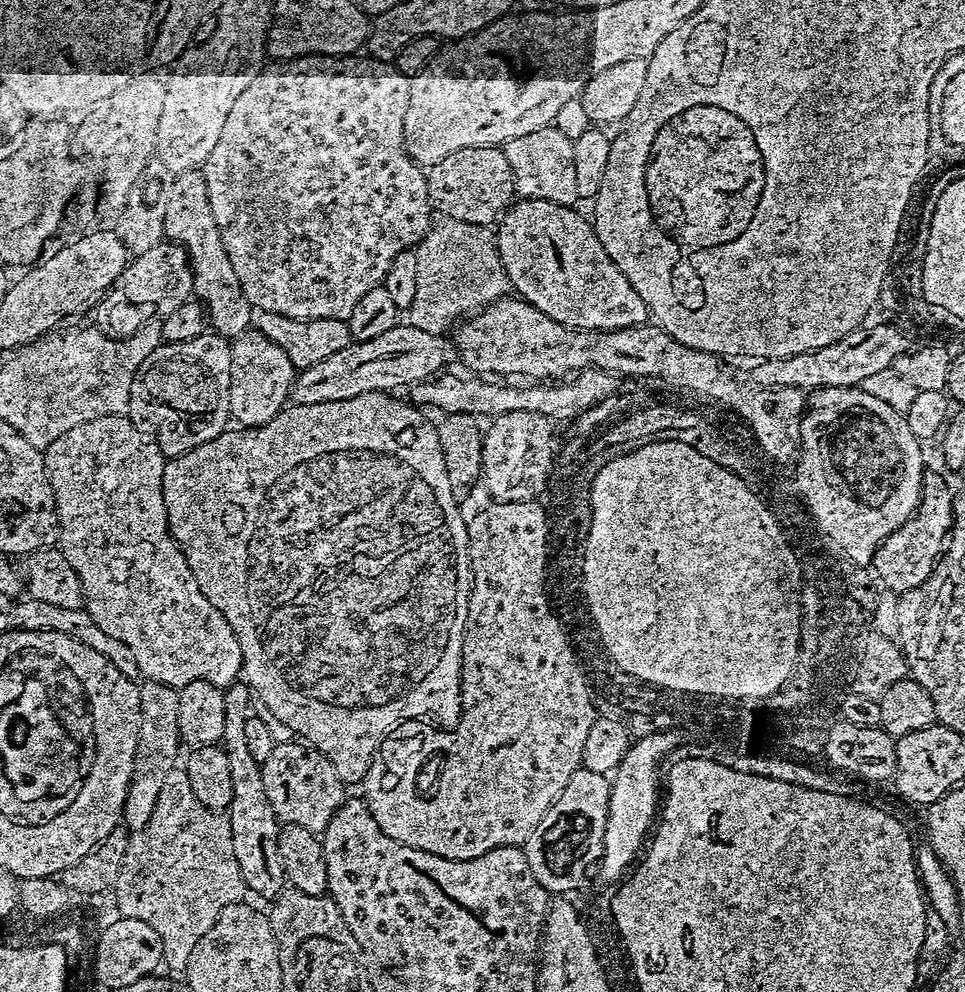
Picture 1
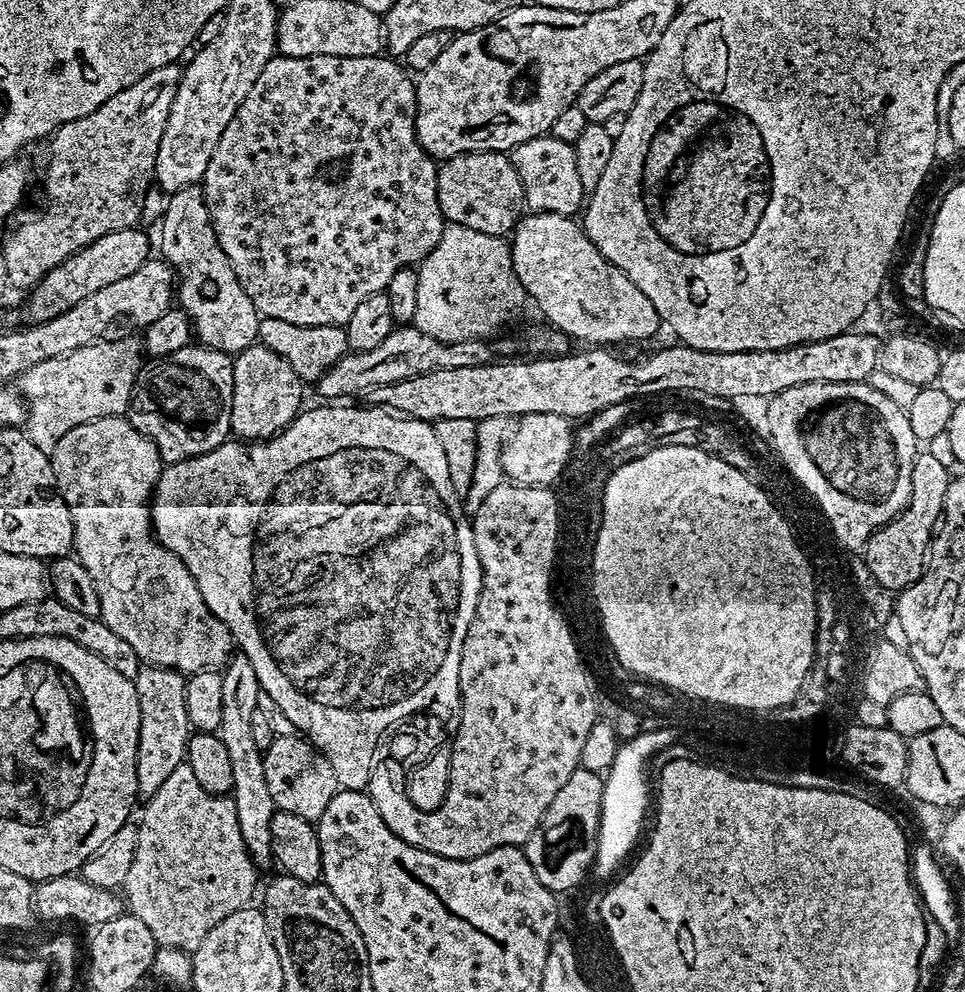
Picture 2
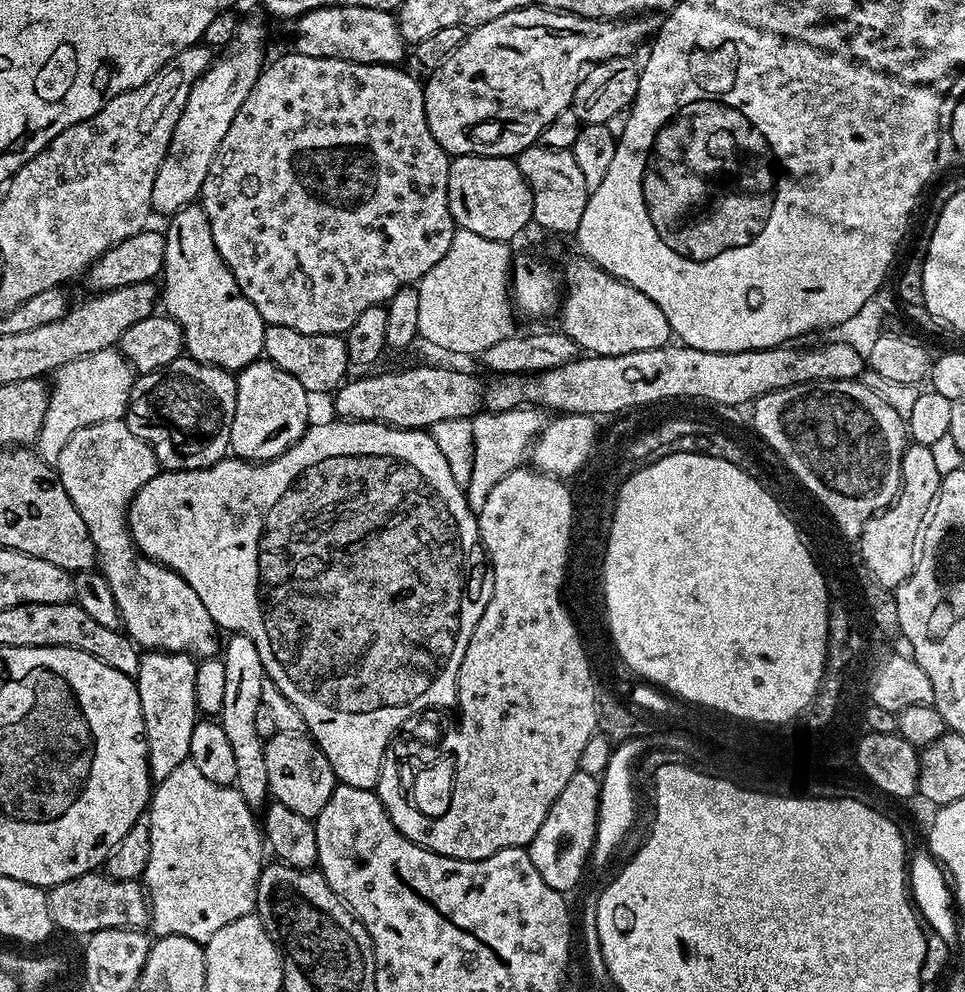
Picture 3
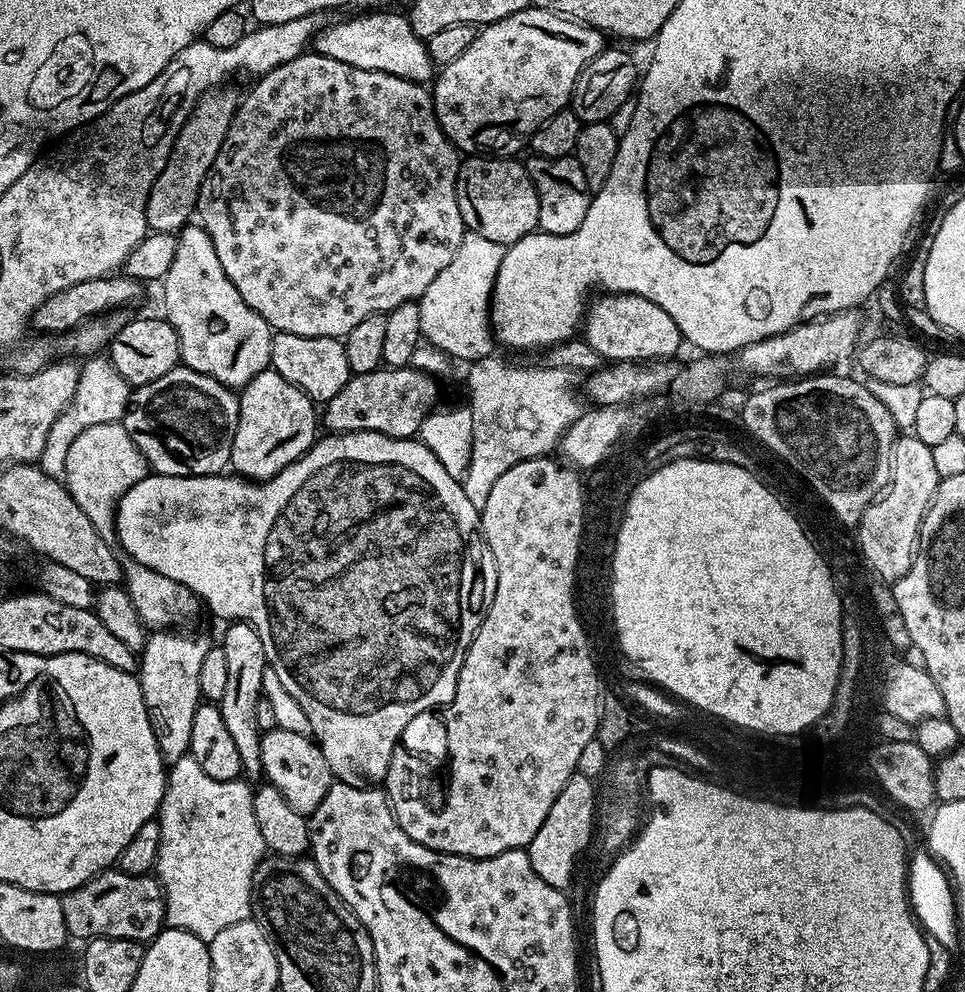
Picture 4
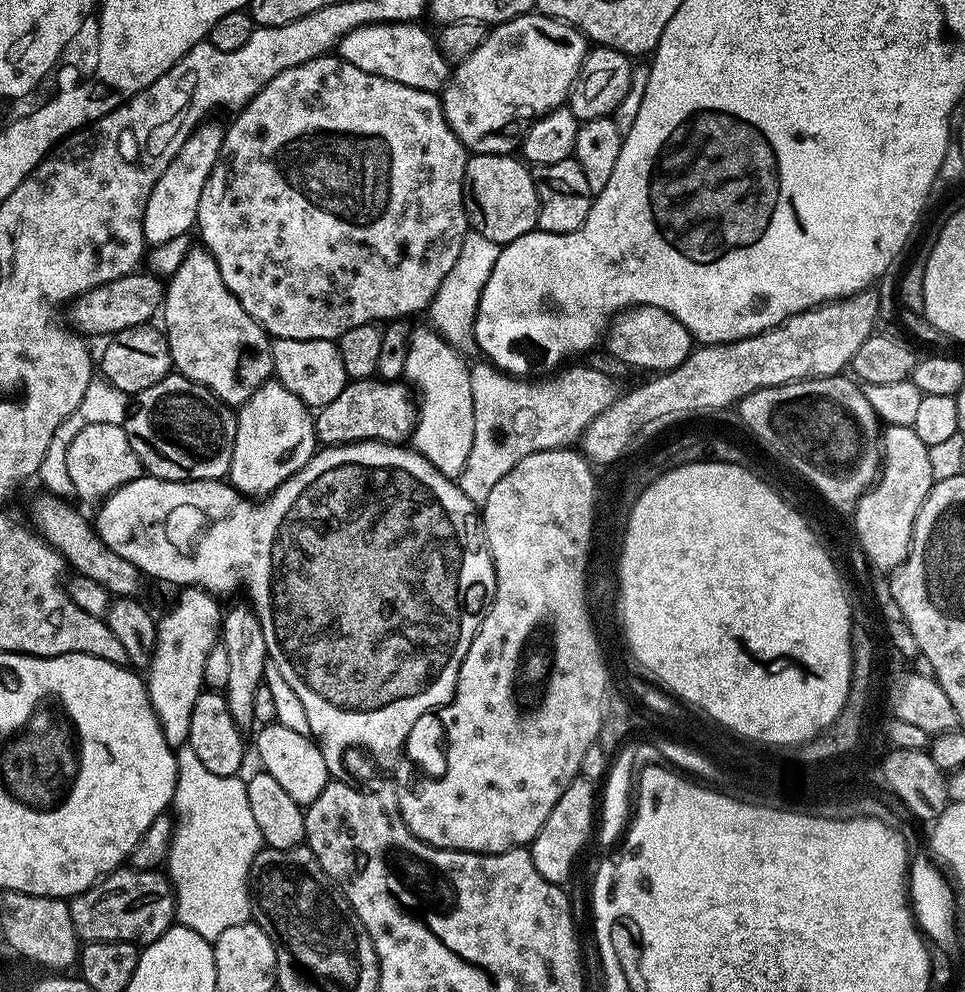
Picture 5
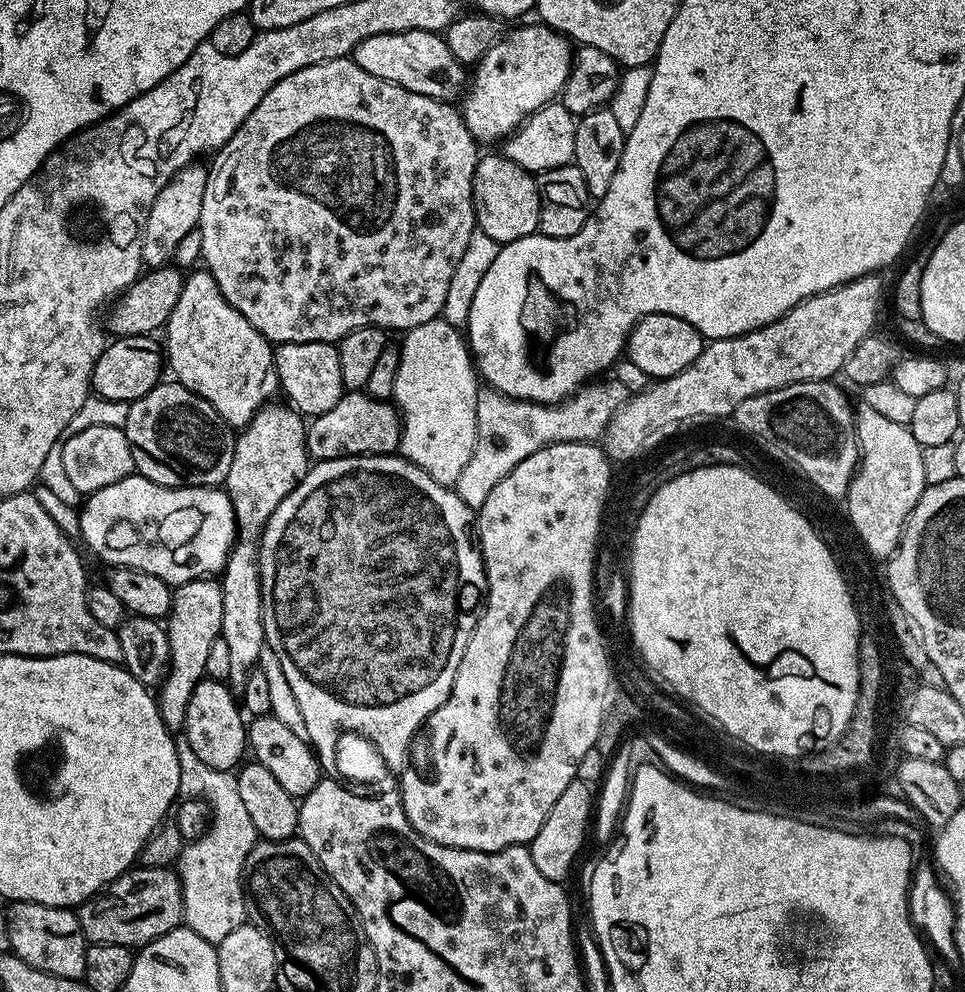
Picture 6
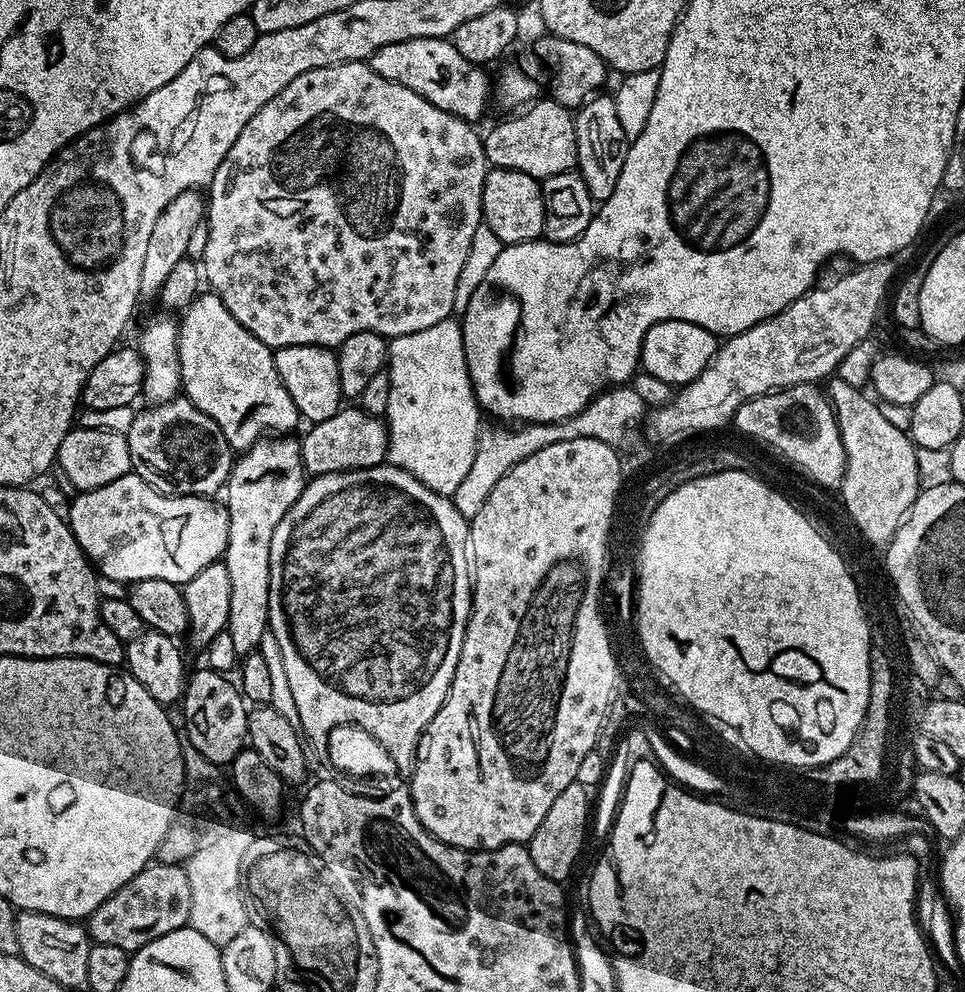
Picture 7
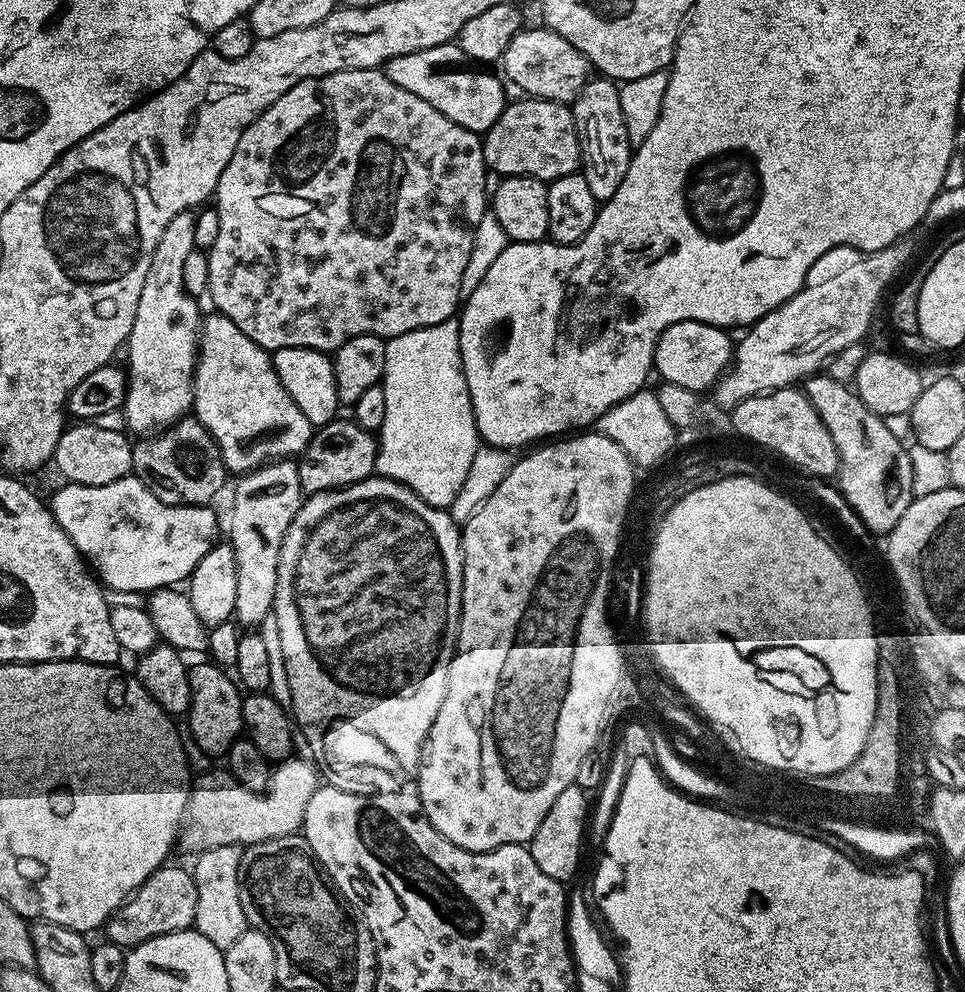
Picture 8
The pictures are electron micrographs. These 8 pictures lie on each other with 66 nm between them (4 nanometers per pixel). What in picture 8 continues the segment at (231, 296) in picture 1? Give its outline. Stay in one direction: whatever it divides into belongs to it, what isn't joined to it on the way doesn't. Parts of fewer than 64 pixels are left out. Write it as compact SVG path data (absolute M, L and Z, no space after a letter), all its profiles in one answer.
M205 315L200 326L192 412L220 447L225 469L243 474L273 460L299 457L312 440L314 425L294 406L294 398L278 382L270 353L250 342L230 318L211 315Z

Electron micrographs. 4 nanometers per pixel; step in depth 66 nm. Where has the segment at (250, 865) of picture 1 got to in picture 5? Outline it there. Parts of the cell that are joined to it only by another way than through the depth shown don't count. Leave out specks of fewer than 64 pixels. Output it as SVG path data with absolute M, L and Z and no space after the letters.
M241 602L222 616L220 640L226 646L226 659L230 671L226 686L222 689L226 702L230 706L230 715L241 730L248 730L254 724L254 693L264 683L264 667L270 663L266 650L266 637L262 635L262 622L258 622L256 611L251 604Z

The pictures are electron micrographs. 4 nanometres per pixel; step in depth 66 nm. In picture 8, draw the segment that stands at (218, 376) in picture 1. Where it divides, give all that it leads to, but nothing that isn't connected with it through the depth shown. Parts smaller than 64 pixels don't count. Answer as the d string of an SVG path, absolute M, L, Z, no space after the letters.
M195 418L171 424L151 438L140 438L132 446L132 472L158 498L167 504L211 505L224 484L226 469L220 447Z

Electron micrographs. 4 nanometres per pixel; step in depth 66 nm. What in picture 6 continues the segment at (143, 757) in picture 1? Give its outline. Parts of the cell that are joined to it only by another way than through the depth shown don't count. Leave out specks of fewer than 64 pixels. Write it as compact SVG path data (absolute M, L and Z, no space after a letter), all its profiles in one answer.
M212 578L191 580L175 585L172 589L172 609L166 617L168 641L170 642L170 662L163 684L158 688L160 717L169 732L176 734L183 729L186 718L186 706L190 706L190 694L194 686L205 679L206 657L210 654L210 645L220 639L222 630L222 590Z

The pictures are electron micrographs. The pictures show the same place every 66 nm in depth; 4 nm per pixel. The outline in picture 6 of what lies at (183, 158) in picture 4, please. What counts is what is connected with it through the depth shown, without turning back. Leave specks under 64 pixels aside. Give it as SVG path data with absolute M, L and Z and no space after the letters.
M203 163L187 164L158 194L144 223L142 258L149 269L165 267L175 257L178 242L197 231L202 214L202 194L206 194L208 168Z

